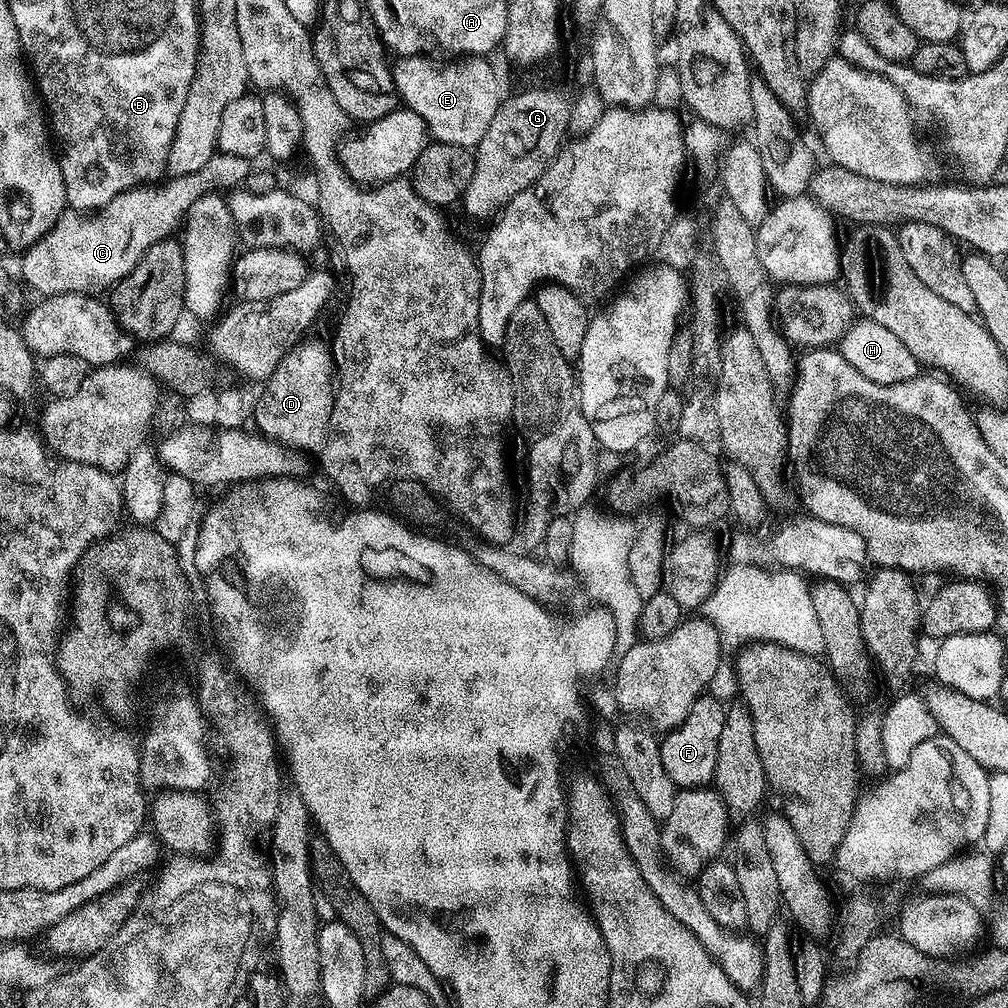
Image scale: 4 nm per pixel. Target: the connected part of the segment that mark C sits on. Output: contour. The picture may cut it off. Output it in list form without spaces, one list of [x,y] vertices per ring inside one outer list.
[[[217,151],[202,170],[169,179],[161,192],[156,186],[141,186],[123,192],[105,208],[91,214],[65,210],[48,233],[23,249],[19,257],[20,272],[41,297],[63,292],[88,294],[96,290],[92,288],[107,289],[134,270],[151,244],[171,237],[175,233],[172,231],[181,227],[193,202],[207,192],[232,190],[243,185],[249,171],[250,161],[246,158]]]

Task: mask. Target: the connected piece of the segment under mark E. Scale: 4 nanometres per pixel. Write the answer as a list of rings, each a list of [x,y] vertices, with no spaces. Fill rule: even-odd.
[[[408,56],[391,65],[394,92],[403,107],[422,118],[433,141],[472,150],[498,114],[502,99],[500,76],[489,62],[485,57],[467,57],[463,62],[452,62],[456,64],[449,68],[439,68],[426,58]]]

